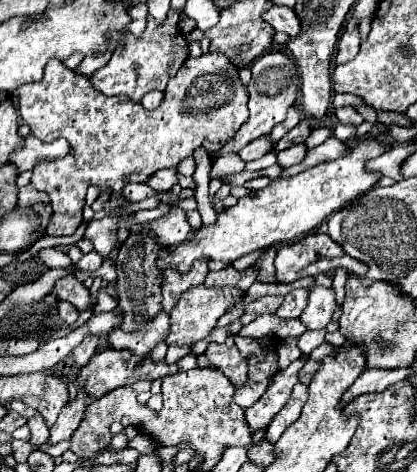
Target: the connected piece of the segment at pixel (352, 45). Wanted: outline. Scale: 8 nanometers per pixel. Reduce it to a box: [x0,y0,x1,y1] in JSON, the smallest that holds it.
[336,18,360,64]

